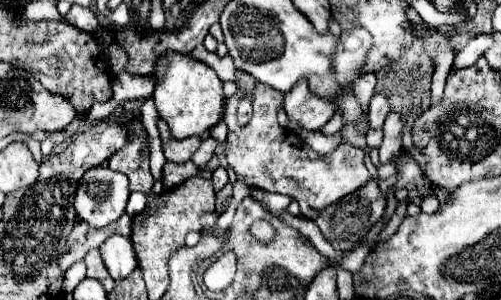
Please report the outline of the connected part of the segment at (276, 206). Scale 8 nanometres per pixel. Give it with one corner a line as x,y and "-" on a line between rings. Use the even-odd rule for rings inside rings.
253,189
251,197
253,197
253,199
257,199
257,201
267,203
267,205
273,209
273,213
275,213
275,211
281,211
281,209
286,210
292,201
292,198
288,195
265,193
265,191
261,191
261,189

